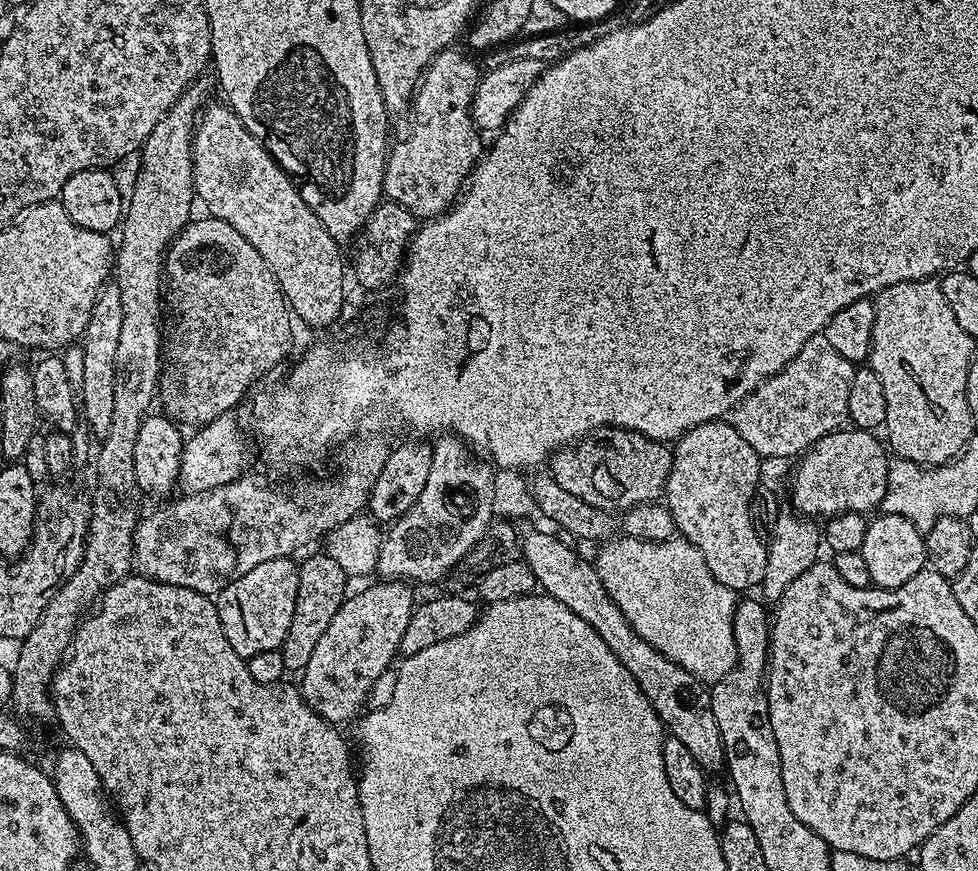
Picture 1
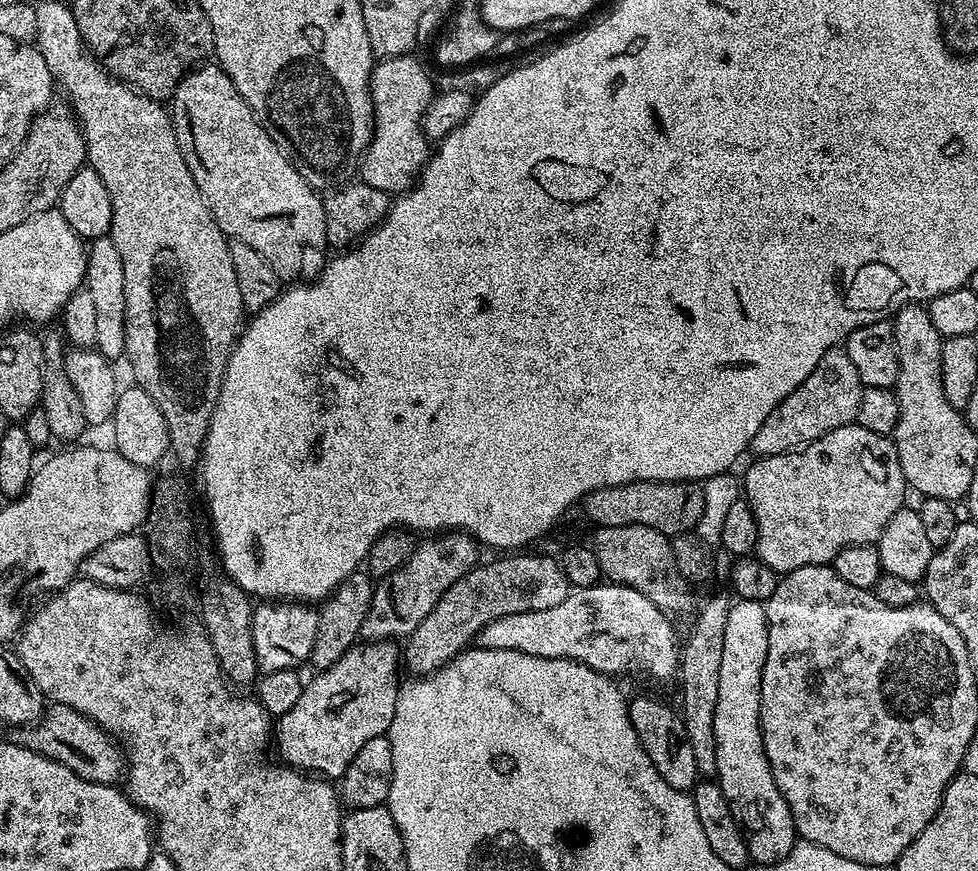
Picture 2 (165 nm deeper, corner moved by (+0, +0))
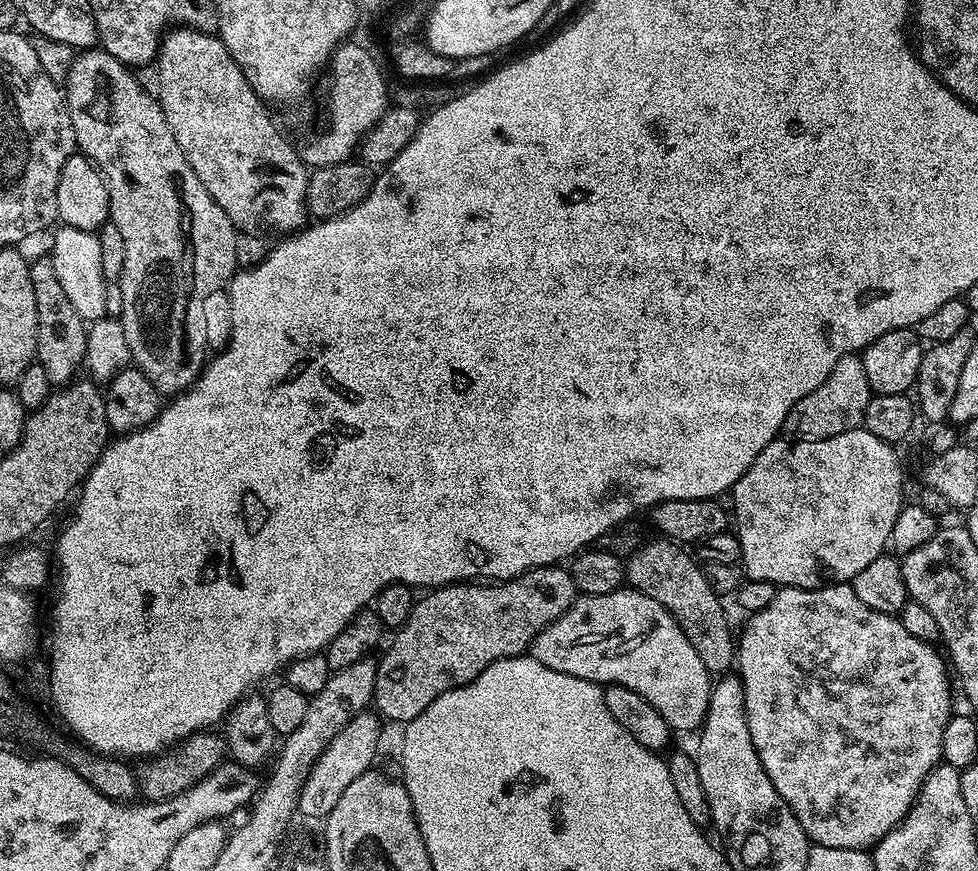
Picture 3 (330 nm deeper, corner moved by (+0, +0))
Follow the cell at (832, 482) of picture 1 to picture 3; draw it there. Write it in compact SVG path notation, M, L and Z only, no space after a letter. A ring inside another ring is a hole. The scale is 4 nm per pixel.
M863 426L846 430L842 434L834 434L825 440L796 440L795 442L789 442L784 438L772 440L770 446L766 446L766 450L762 450L762 454L754 458L746 474L742 474L742 478L738 478L738 482L730 489L734 496L731 515L734 517L734 531L740 543L740 564L743 571L749 577L763 578L771 584L786 588L819 588L826 584L846 584L858 574L862 574L862 570L866 570L866 566L870 566L874 558L885 555L892 538L894 521L898 519L900 509L906 503L904 468L896 457L896 451L893 445L882 442L882 438L874 438L874 434L870 434Z

